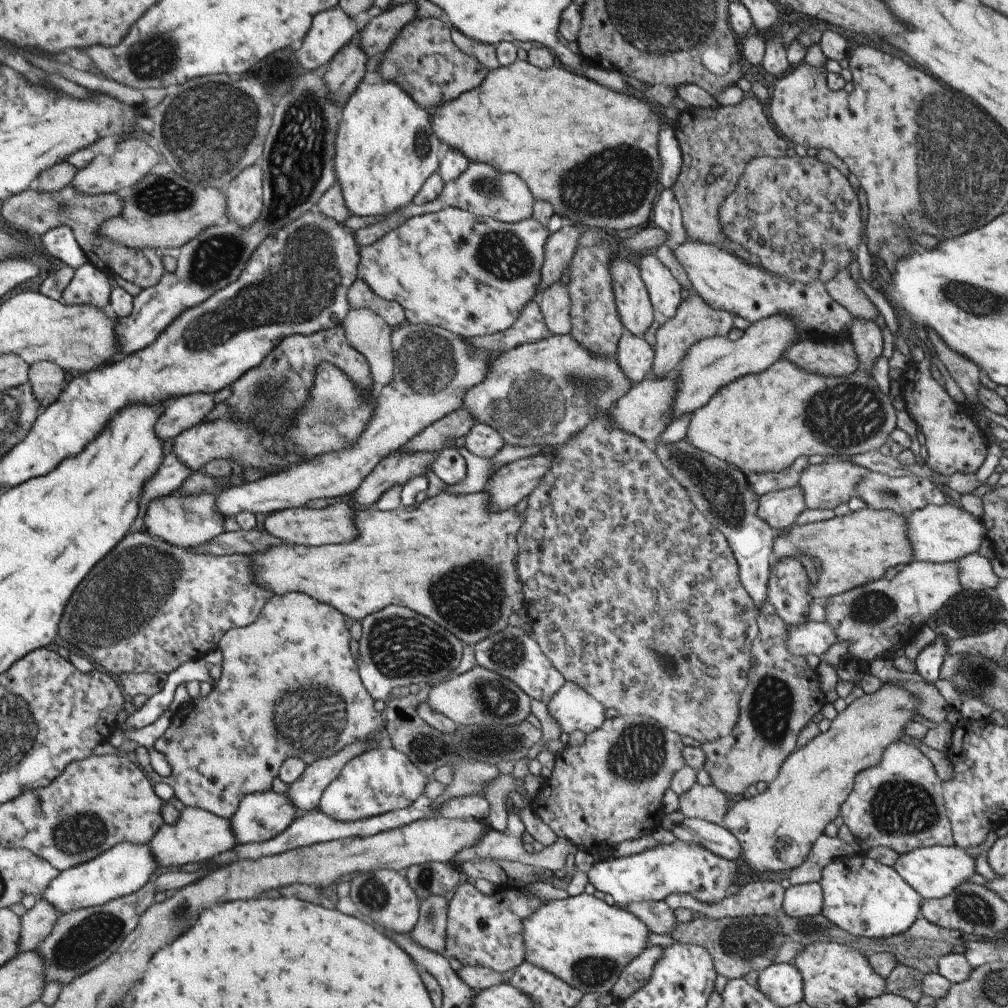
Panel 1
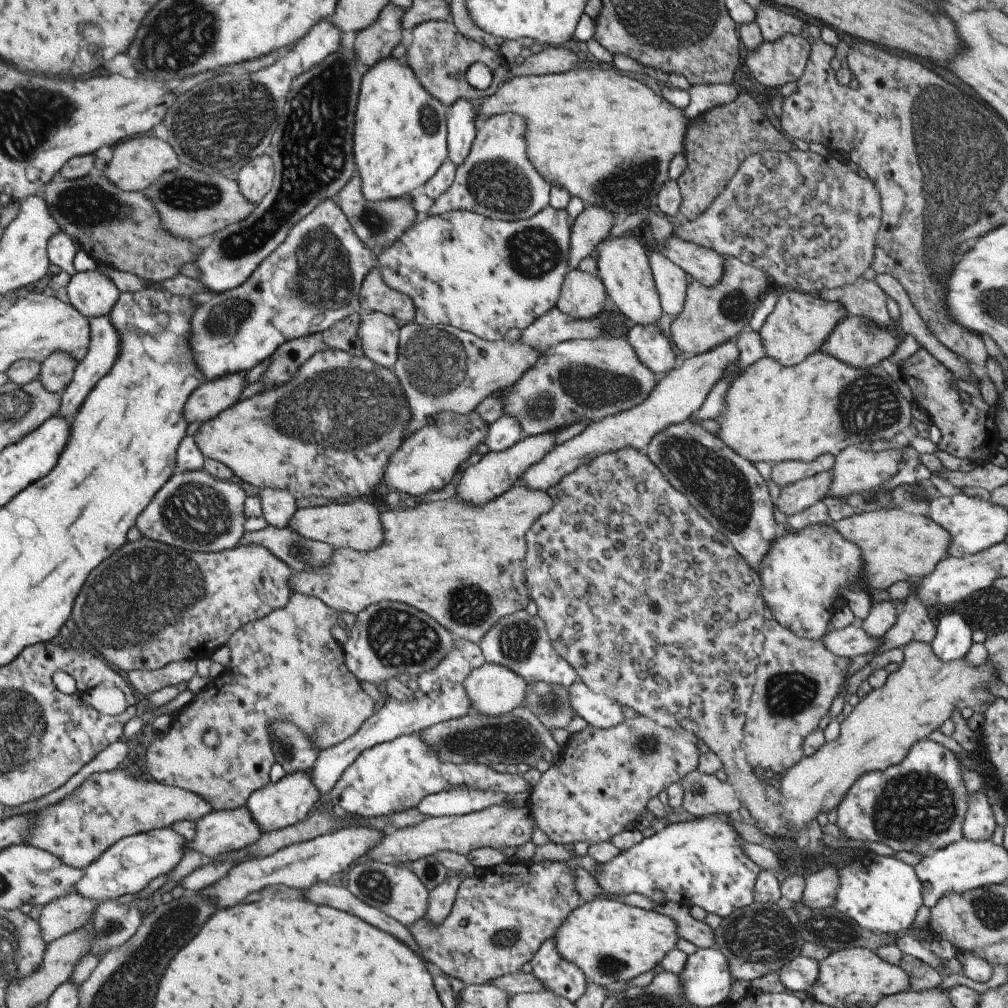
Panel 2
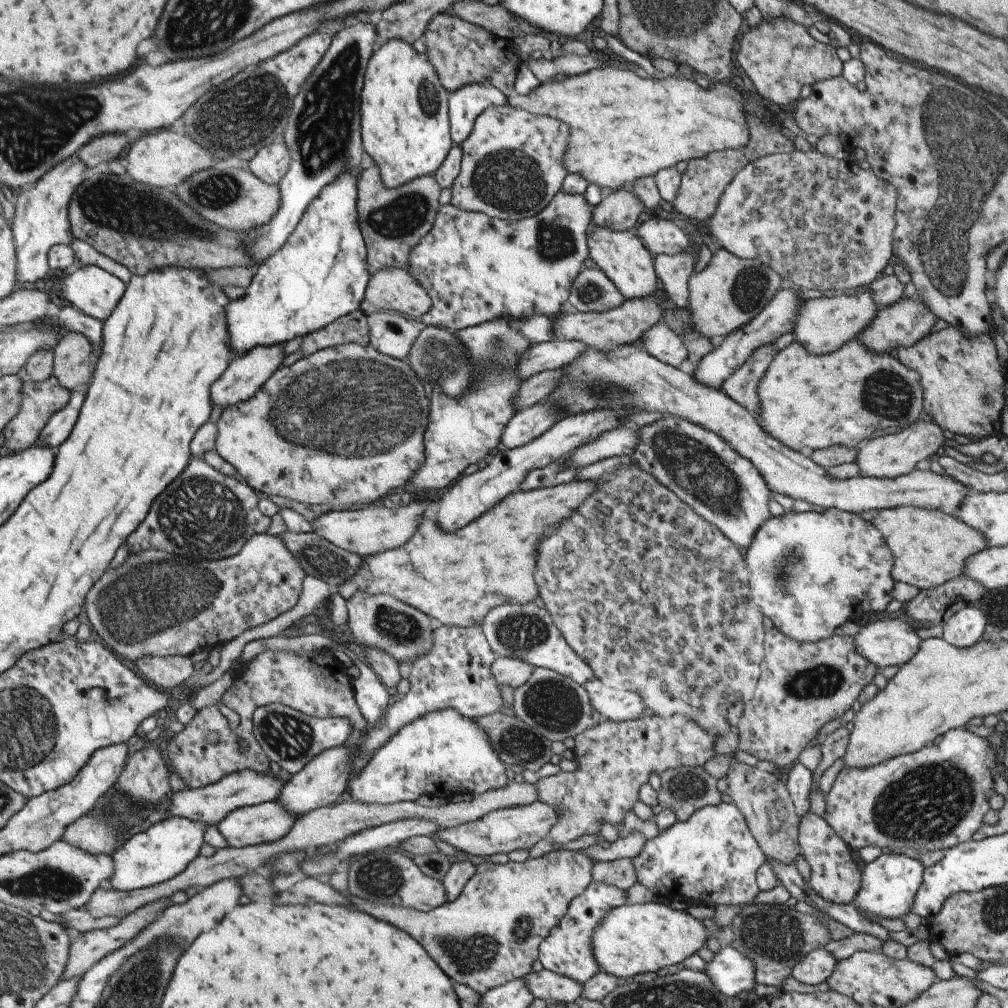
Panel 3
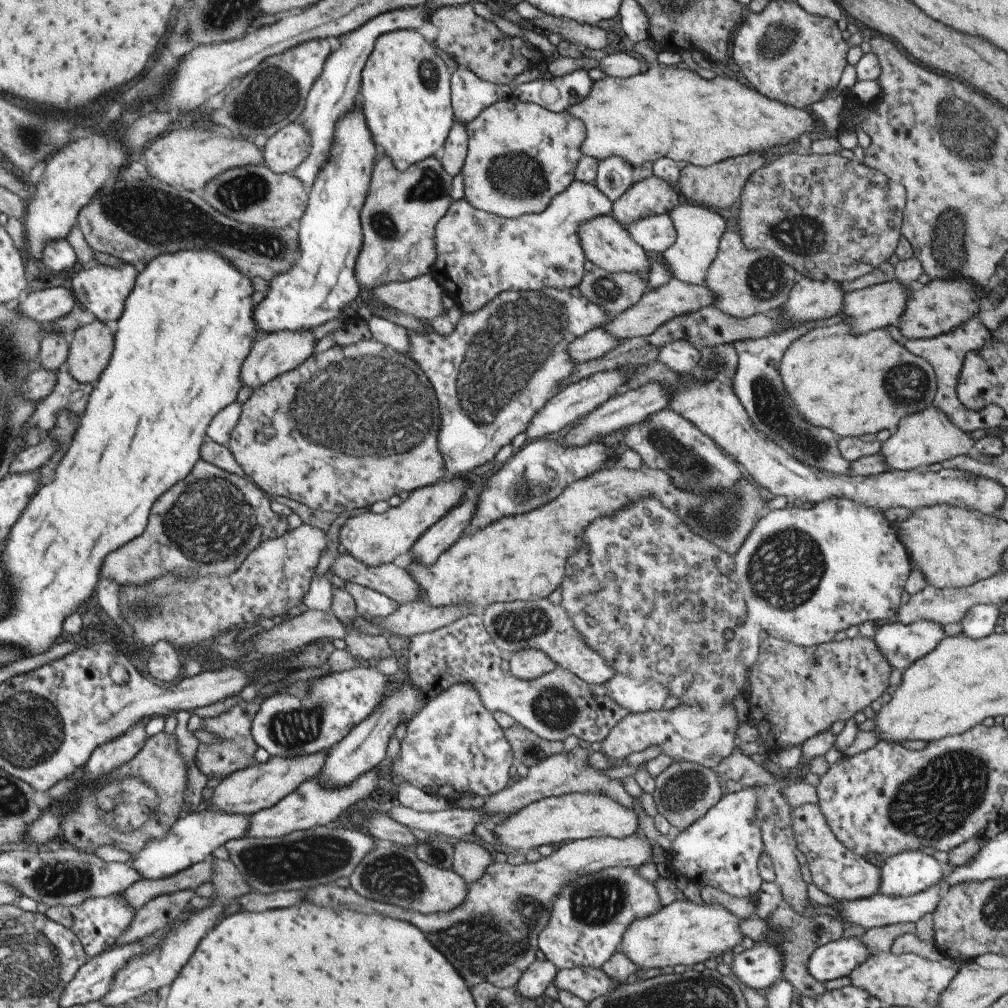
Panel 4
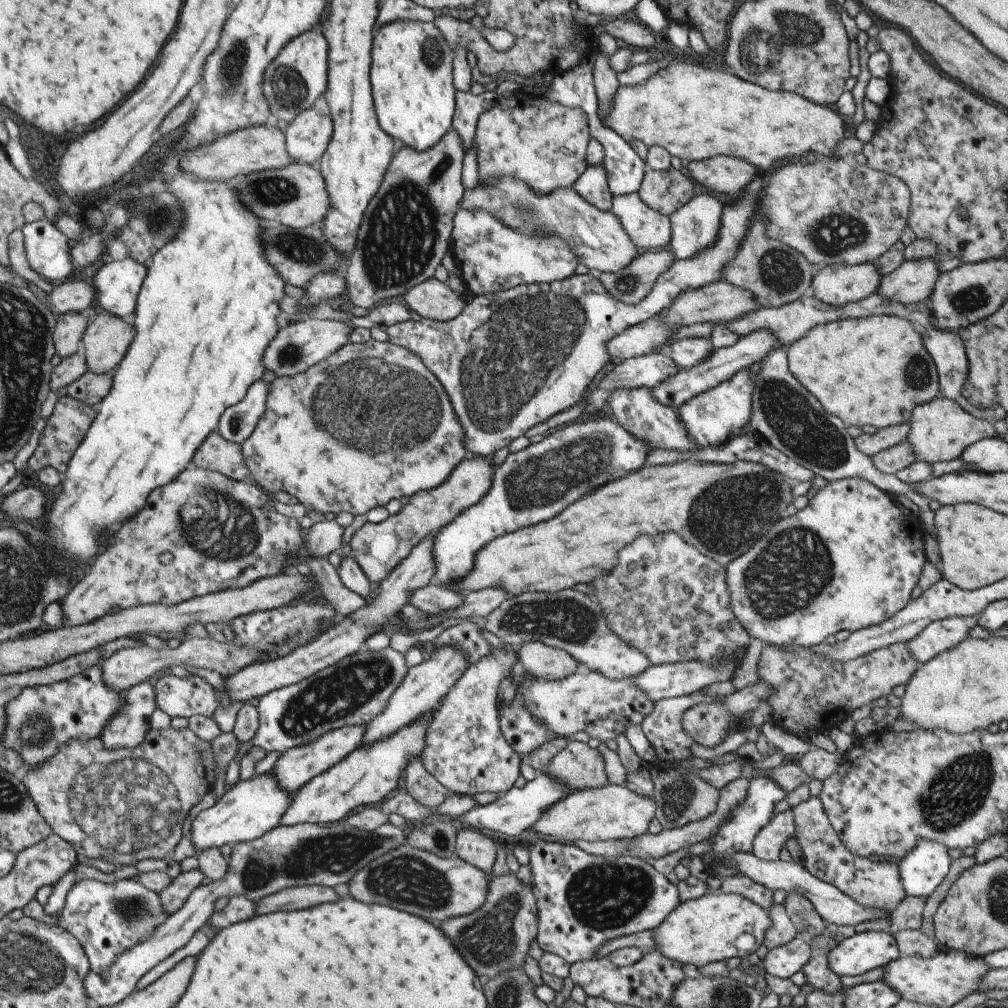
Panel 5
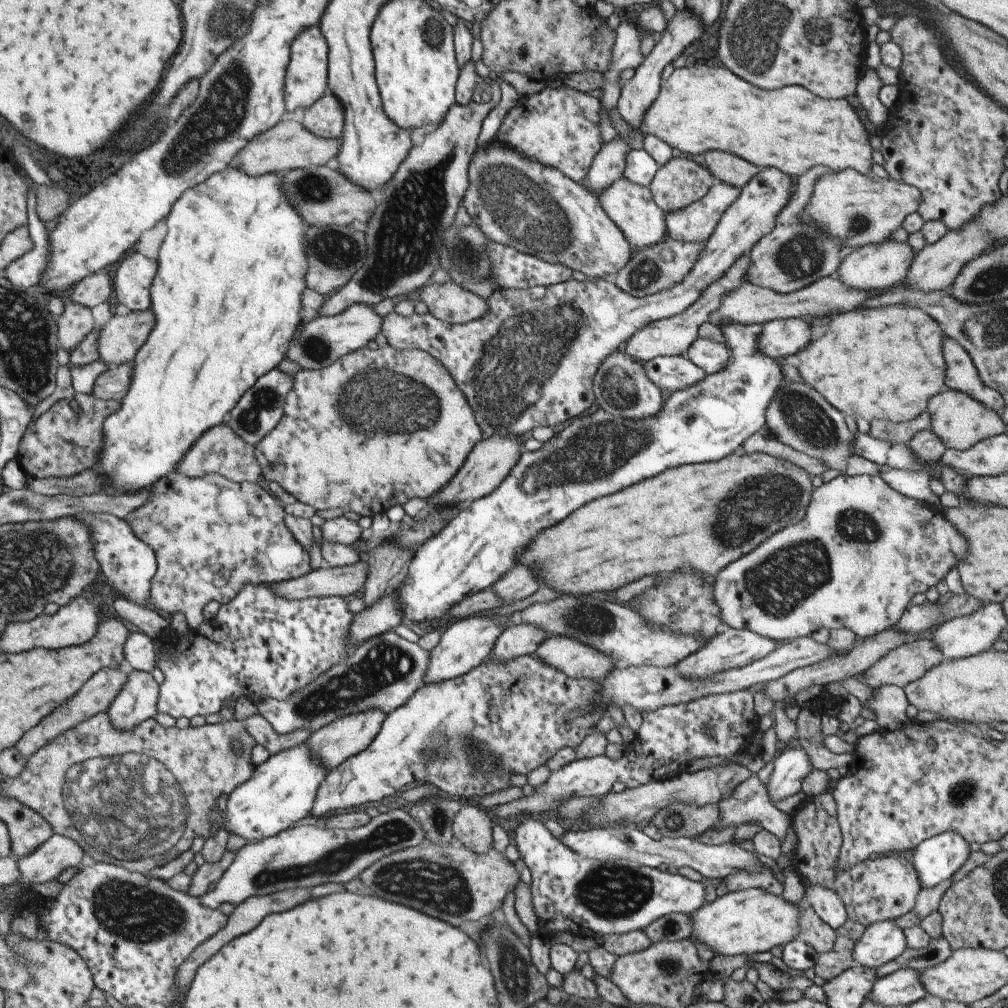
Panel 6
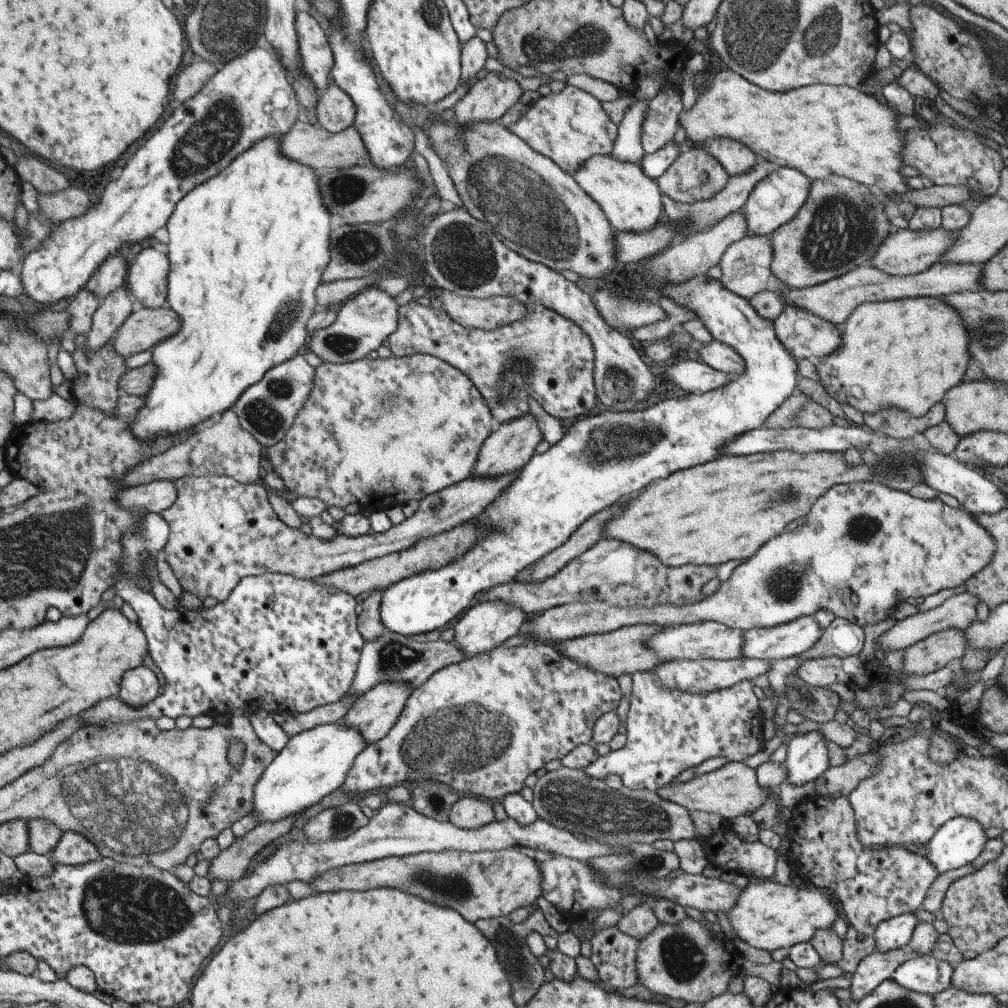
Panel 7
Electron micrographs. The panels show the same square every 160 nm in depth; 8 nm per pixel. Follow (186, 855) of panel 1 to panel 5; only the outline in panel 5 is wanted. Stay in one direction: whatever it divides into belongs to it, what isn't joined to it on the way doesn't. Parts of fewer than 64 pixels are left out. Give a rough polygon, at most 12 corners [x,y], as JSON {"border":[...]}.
{"border":[[429,719],[363,744],[297,789],[279,825],[326,825],[381,802]]}

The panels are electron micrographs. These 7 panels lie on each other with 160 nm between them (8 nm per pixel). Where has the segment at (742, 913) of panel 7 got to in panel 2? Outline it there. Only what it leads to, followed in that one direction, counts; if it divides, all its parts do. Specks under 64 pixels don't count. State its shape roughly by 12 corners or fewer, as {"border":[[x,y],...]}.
{"border":[[596,899],[554,932],[586,984],[625,983],[680,938],[654,911]]}

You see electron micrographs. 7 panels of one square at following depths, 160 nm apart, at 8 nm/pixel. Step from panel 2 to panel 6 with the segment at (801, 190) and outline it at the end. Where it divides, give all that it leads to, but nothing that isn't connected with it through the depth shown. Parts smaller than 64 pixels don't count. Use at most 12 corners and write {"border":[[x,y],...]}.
{"border":[[853,169],[815,181],[800,219],[846,253],[888,239],[917,187]]}

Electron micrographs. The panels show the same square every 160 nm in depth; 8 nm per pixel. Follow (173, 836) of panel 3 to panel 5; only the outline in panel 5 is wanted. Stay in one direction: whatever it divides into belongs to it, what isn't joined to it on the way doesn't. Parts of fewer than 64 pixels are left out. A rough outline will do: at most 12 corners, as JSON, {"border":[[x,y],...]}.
{"border":[[271,771],[238,780],[191,821],[193,848],[218,849],[280,824],[295,792]]}

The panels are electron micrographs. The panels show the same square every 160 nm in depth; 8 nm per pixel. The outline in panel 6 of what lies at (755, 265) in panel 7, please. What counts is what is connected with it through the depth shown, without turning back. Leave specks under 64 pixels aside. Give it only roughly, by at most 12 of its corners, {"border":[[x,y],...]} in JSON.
{"border":[[740,254],[681,314],[656,320],[627,339],[640,363],[684,356],[722,297],[745,282]]}

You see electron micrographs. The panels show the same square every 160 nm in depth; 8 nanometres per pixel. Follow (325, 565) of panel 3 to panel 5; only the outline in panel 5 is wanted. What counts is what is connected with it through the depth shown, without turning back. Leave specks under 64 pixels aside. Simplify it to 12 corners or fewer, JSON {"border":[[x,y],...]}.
{"border":[[431,582],[407,605],[428,614],[453,612],[464,594]]}

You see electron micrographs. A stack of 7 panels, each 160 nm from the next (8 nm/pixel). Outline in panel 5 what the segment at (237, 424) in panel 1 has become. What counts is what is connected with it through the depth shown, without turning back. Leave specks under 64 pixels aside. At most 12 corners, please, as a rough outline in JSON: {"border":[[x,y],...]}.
{"border":[[388,341],[269,383],[251,481],[366,514],[467,457]]}

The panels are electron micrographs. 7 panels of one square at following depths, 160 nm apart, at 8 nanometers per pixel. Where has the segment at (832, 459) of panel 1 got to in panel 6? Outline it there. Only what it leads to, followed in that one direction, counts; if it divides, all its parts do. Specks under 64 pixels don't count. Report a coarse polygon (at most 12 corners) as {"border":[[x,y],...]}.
{"border":[[945,388],[927,401],[930,429],[965,450],[1003,433],[1000,413]]}

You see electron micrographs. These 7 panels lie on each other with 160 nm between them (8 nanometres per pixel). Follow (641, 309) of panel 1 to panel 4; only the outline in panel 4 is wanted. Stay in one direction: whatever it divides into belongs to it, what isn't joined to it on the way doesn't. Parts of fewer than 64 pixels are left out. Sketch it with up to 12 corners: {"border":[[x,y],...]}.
{"border":[[610,215],[579,224],[585,259],[645,278],[653,257]]}

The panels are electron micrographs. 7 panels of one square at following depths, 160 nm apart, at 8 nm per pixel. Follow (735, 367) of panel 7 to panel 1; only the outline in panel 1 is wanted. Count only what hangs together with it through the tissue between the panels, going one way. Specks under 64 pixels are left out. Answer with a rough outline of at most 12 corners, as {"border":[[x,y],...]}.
{"border":[[623,330],[615,360],[629,382],[650,377],[653,350]]}

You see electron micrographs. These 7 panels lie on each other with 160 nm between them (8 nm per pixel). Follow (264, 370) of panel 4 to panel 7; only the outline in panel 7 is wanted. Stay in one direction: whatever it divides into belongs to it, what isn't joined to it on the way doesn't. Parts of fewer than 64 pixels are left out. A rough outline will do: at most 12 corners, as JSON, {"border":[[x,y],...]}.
{"border":[[369,286],[341,304],[304,351],[362,359],[395,332],[394,297]]}

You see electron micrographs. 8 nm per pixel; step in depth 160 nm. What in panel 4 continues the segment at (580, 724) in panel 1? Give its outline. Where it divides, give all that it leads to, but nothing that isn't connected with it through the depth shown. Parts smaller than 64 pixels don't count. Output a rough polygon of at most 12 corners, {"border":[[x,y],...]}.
{"border":[[618,674],[603,684],[629,714],[659,711],[667,688]]}

